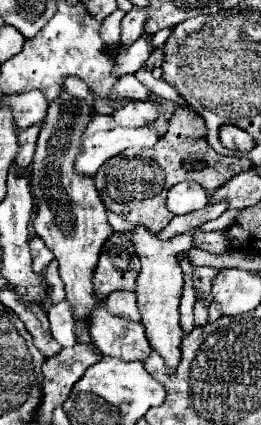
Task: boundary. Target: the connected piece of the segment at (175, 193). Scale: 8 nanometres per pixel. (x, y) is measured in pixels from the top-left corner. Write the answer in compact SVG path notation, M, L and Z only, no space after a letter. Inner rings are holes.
M182 181L168 191L166 207L174 215L186 215L190 211L202 209L208 203L206 189L194 181Z

